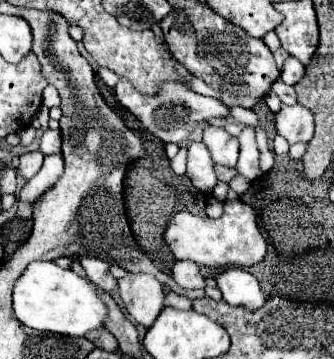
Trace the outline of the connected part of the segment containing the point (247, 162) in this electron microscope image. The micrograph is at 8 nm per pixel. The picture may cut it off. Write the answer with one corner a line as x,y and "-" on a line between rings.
249,126
243,128
243,132
237,136
237,140
241,146
241,152
239,152
239,162
235,168
247,180
259,178
263,172
259,170
259,150
257,150
257,142
255,142
255,130

